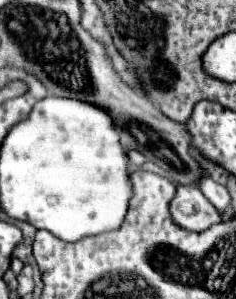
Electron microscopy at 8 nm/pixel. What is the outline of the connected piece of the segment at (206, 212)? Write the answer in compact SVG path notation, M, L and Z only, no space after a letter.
M176 186L176 196L170 202L170 218L174 224L202 232L212 224L220 222L220 212L204 198L204 194L196 186Z

